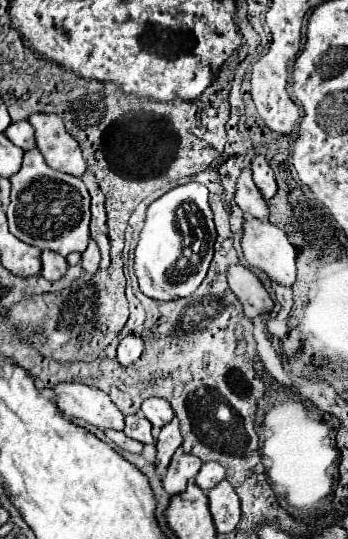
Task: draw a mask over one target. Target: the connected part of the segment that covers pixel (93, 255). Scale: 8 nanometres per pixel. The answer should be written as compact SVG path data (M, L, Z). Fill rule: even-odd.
M90 240L88 248L82 252L82 268L86 272L96 272L98 270L98 264L100 264L100 250L94 244L94 240Z

